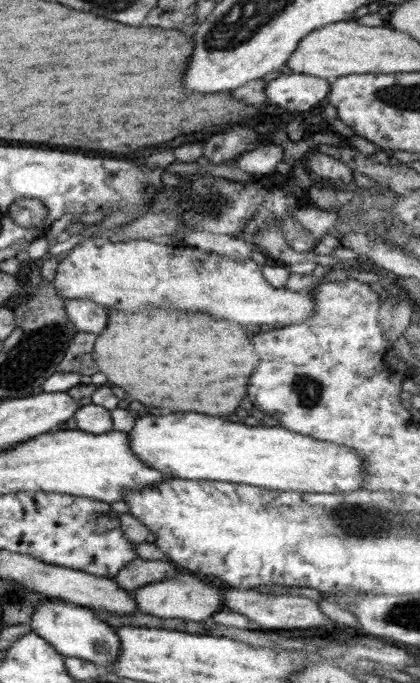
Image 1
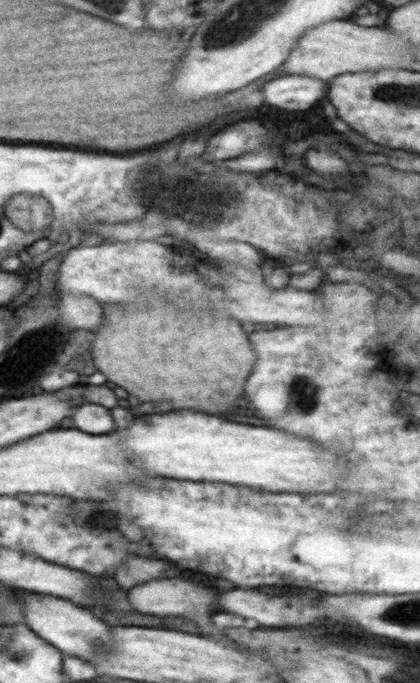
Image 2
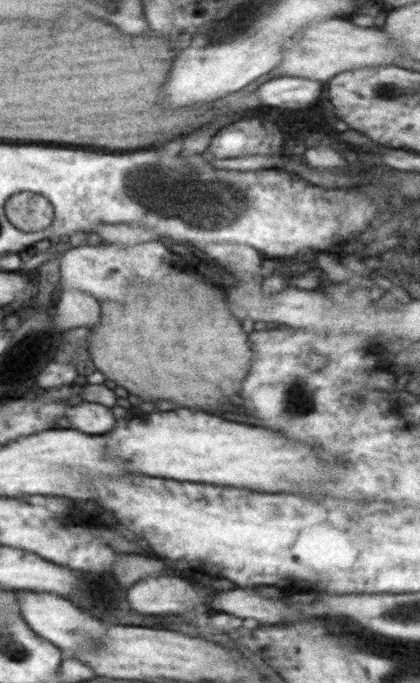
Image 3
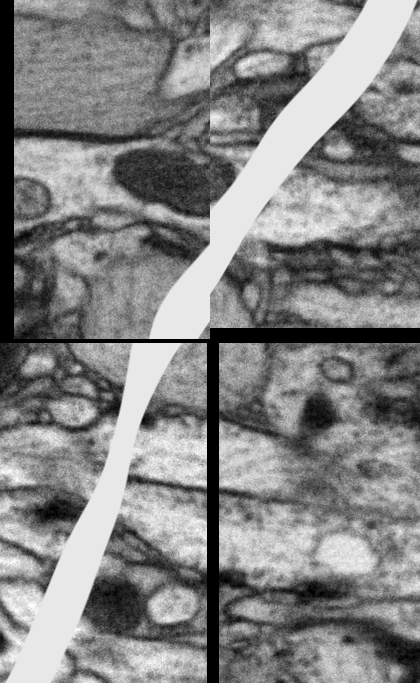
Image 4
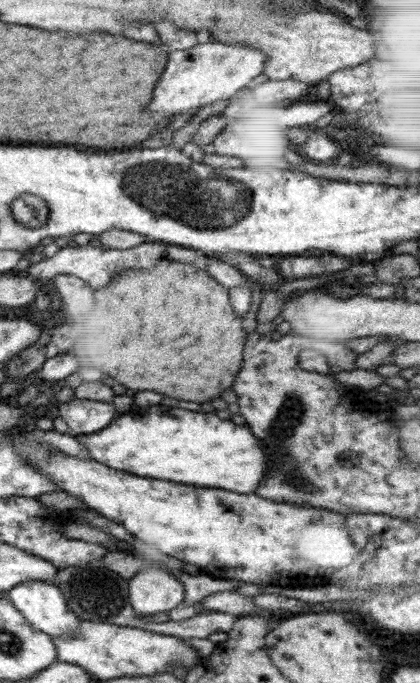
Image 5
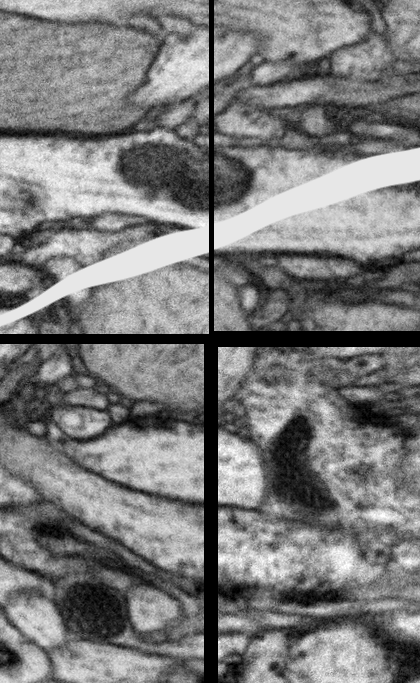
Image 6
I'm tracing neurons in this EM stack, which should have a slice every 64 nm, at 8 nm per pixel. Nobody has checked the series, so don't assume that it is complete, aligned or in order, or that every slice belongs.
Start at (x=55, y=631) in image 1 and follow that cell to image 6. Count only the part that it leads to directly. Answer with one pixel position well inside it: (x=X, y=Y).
(x=34, y=614)

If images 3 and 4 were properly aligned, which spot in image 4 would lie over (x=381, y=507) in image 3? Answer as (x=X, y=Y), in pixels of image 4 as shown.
(x=404, y=515)

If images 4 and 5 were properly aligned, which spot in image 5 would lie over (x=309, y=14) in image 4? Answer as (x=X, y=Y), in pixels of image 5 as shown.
(x=333, y=41)

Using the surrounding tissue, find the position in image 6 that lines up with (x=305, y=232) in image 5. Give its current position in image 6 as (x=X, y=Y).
(x=313, y=234)

